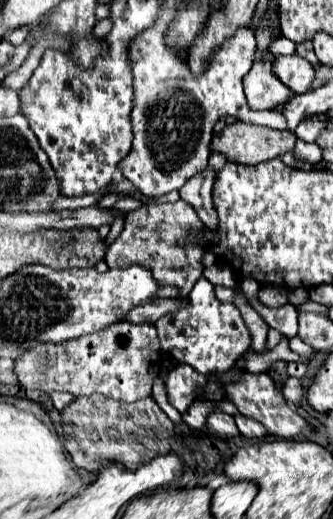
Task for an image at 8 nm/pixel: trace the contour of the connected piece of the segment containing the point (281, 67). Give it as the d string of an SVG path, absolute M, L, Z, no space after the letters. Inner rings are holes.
M299 53L293 55L281 55L275 61L275 75L289 85L295 93L305 93L313 89L313 77L315 77L315 69L313 65L301 57Z

